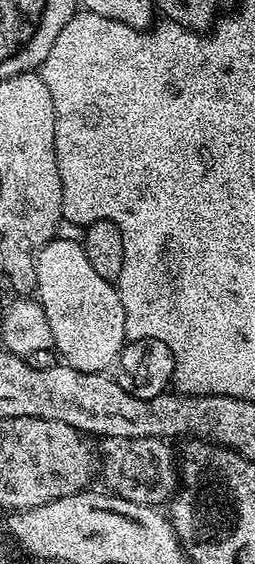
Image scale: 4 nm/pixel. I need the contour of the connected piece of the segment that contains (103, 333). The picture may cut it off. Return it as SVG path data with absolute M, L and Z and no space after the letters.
M54 237L39 253L37 253L37 289L35 297L41 303L47 316L47 324L51 324L53 350L59 355L64 365L75 368L79 372L99 374L108 371L109 365L116 363L121 357L121 350L126 346L125 309L117 294L114 283L108 282L91 268L91 260L87 260L85 247L80 241L72 242L69 238Z

